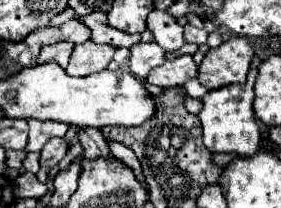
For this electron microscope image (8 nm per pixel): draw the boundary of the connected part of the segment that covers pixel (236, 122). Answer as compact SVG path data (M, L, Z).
M254 55L245 84L231 84L223 88L209 90L203 96L203 110L199 112L203 126L203 144L213 154L233 154L233 156L253 156L259 152L259 130L253 118L253 84L258 74L261 59Z

